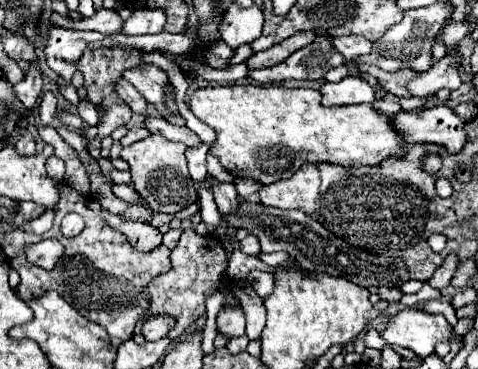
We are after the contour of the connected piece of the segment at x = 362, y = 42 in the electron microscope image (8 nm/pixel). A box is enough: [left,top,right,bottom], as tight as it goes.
[333,36,373,62]

